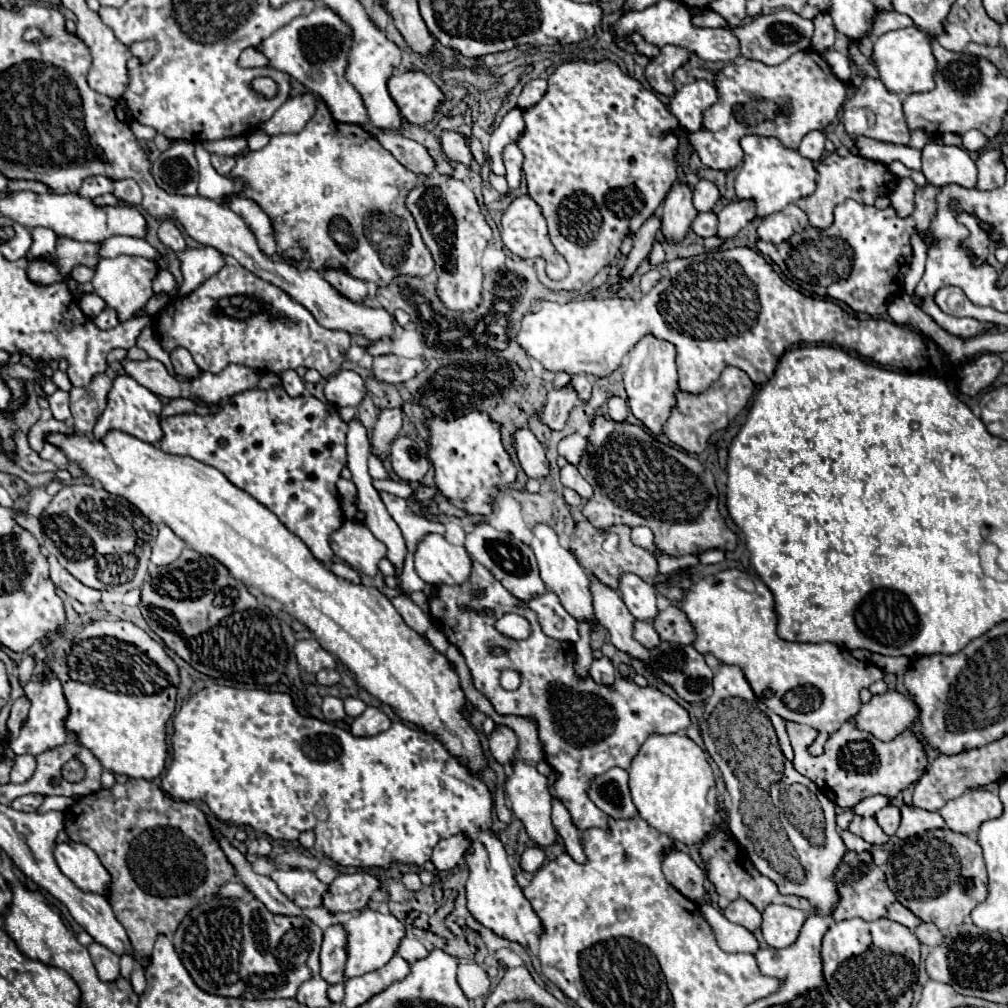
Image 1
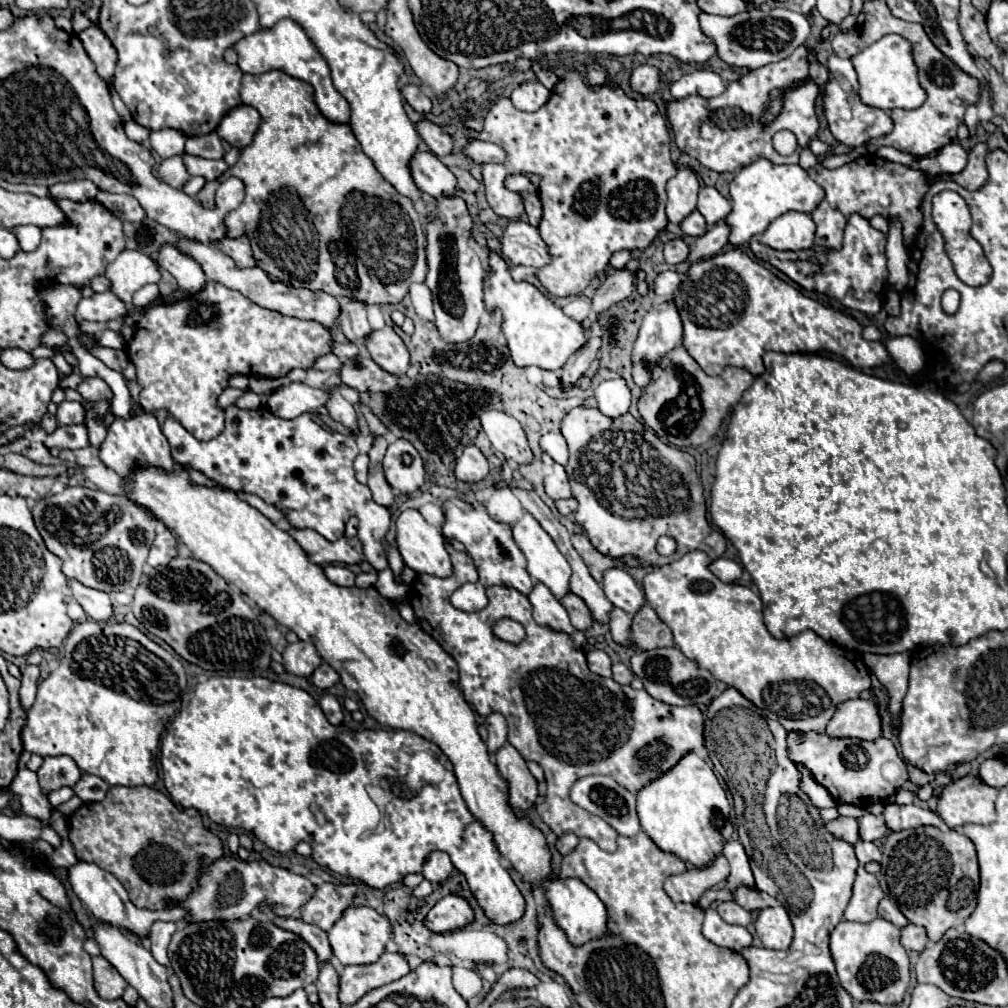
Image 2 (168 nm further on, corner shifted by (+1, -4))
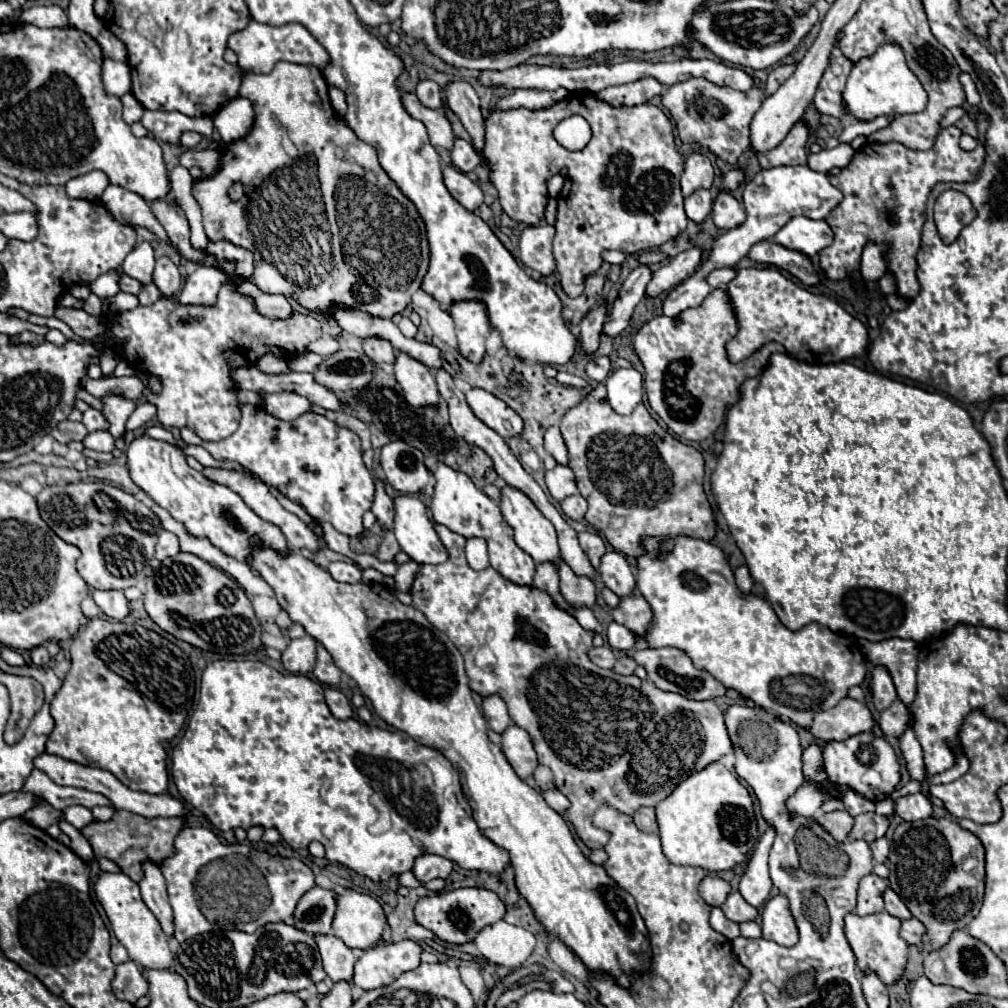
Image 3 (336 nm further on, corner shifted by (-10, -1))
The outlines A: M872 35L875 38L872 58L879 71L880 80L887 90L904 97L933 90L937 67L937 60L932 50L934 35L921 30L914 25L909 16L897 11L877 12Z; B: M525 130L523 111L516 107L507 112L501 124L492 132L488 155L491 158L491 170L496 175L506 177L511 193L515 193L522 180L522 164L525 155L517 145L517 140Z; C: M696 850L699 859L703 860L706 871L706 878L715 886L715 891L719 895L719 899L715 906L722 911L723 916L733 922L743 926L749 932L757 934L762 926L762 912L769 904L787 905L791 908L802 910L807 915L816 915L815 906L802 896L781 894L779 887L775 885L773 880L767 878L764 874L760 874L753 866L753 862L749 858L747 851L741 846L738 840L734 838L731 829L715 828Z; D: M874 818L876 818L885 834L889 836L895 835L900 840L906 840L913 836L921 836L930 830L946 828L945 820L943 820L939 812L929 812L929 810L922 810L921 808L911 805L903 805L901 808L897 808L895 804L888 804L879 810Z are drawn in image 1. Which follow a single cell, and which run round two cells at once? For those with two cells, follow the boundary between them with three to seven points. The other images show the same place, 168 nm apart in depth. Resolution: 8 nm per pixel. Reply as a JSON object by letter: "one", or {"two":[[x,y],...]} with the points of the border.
{"A":{"two":[[913,25],[887,31],[875,38]]},"B":{"two":[[515,143],[510,142],[501,153],[505,175]]},"C":{"two":[[721,910],[731,901],[742,897],[750,901],[761,912]]},"D":{"two":[[901,808],[900,823],[895,834]]}}

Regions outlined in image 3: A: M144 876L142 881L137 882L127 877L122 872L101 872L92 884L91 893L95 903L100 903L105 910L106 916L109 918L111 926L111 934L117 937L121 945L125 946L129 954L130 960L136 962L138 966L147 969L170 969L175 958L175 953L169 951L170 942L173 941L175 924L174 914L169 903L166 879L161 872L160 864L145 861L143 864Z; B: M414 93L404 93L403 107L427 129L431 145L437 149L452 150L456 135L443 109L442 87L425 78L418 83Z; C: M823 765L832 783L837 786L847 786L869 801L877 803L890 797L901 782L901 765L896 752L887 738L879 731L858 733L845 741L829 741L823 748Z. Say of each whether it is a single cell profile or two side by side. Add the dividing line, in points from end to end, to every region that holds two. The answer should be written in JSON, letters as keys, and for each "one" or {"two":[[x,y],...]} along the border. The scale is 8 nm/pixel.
{"A":{"two":[[138,884],[142,901],[159,923],[162,933],[169,942]]},"B":{"two":[[413,94],[423,105],[429,108],[442,107]]},"C":"one"}

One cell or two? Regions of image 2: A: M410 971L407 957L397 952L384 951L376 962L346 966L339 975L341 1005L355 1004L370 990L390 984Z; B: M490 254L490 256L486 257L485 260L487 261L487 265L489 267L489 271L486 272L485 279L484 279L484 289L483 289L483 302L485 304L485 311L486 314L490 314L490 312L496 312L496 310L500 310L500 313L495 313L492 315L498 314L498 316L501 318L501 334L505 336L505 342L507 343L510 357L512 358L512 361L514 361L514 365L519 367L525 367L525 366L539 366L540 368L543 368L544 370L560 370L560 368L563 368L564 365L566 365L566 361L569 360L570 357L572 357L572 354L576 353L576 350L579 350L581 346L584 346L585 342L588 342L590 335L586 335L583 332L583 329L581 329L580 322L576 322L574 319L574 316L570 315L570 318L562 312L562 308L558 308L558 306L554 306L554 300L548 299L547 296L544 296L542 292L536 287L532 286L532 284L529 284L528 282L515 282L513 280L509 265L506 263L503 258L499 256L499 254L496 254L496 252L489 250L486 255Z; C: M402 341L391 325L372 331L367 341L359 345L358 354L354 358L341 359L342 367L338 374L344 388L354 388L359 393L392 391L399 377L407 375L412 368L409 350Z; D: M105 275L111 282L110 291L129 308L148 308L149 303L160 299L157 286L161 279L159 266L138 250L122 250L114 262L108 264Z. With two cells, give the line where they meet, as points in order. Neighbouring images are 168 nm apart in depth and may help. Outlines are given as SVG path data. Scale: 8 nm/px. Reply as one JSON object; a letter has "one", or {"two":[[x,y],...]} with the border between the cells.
{"A":"one","B":"one","C":{"two":[[364,344],[371,359],[377,365],[398,377]]},"D":{"two":[[156,283],[146,283],[141,287],[132,296],[132,305]]}}

